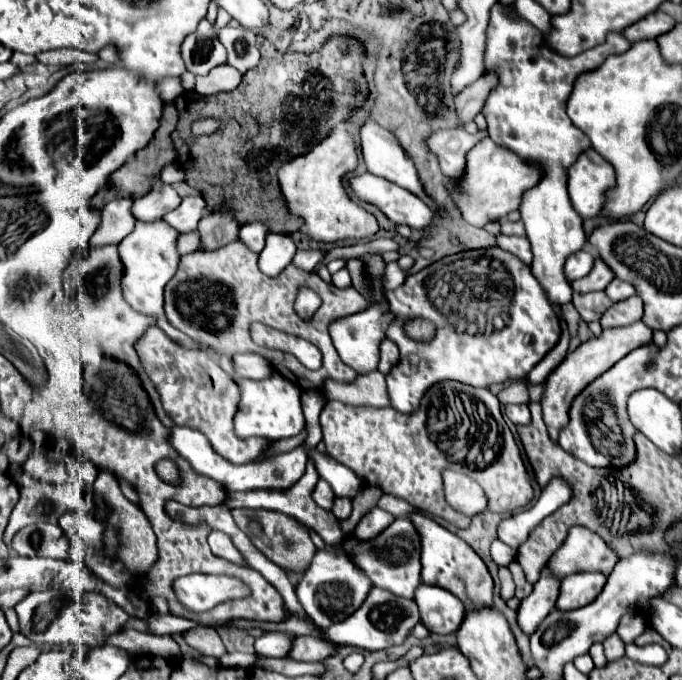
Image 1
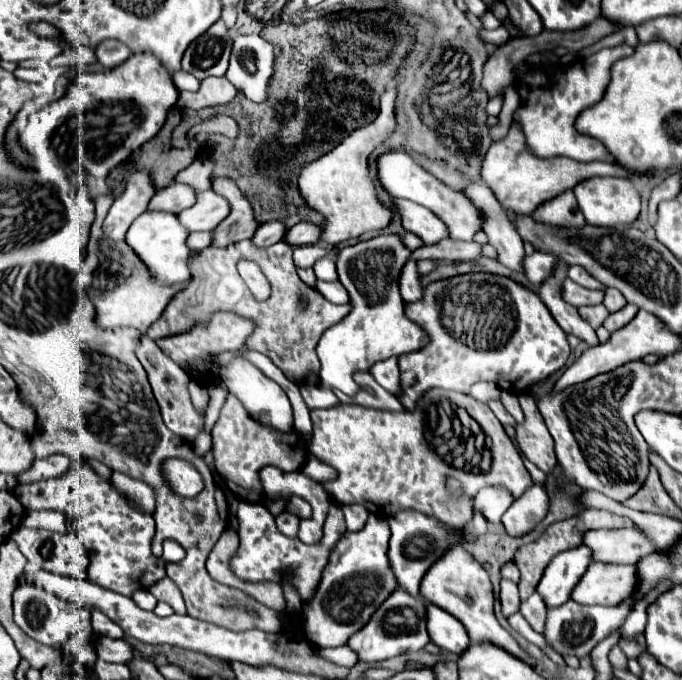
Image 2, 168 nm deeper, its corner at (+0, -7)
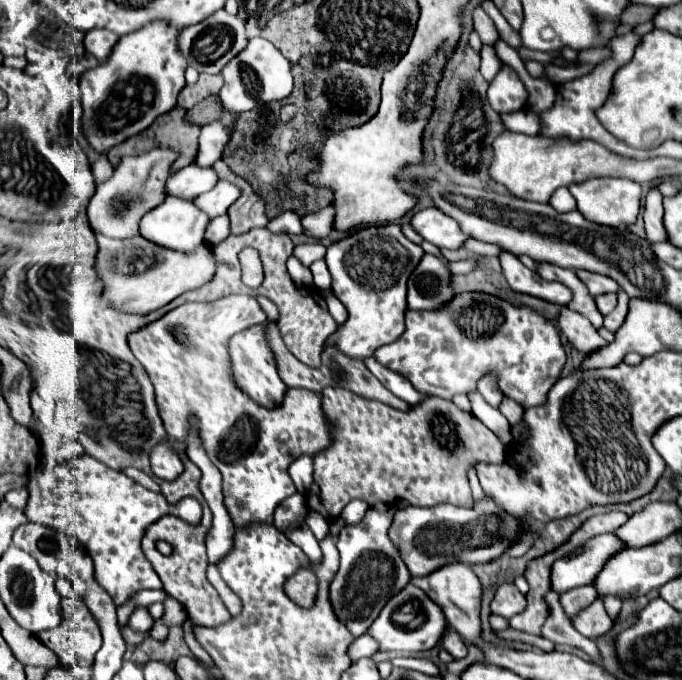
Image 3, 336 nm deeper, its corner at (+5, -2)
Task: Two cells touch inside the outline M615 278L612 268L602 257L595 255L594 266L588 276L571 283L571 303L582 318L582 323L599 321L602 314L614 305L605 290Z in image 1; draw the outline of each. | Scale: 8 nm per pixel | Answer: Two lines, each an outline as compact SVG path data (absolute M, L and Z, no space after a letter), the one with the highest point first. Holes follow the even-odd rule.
M595 255L594 266L587 277L582 277L571 283L573 292L588 293L606 290L609 283L616 278L616 274L602 257Z
M605 290L588 293L573 292L571 303L584 324L590 321L599 321L602 314L614 305Z

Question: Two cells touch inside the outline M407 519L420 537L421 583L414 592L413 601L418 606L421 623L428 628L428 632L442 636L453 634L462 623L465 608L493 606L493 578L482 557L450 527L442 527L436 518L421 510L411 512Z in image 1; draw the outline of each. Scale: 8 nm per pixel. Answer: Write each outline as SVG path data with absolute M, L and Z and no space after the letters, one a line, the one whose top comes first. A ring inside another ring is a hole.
M415 510L407 515L420 537L421 583L443 586L457 595L464 602L465 608L473 606L493 606L492 592L494 581L484 560L466 541L453 533L450 527L442 527L437 519L421 510Z
M420 583L413 601L418 606L421 623L428 628L428 632L444 636L459 629L465 605L454 592L443 589L443 586Z

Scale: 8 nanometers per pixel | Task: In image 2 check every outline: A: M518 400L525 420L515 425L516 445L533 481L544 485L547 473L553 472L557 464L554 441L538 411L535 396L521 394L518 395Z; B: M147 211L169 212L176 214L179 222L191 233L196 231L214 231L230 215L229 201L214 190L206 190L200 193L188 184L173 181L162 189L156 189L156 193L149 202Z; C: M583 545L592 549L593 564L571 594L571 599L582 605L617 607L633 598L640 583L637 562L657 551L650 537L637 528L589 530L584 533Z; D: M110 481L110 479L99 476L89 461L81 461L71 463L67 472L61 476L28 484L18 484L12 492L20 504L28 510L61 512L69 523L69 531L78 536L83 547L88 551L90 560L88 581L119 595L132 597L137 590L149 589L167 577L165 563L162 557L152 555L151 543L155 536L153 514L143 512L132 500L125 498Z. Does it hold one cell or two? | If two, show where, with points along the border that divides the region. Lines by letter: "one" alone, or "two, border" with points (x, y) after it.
A: two, border (522, 454), (534, 464), (546, 473)
B: two, border (197, 193), (195, 202), (177, 215)
C: two, border (593, 562), (604, 560), (606, 562), (633, 563), (636, 565)
D: one

